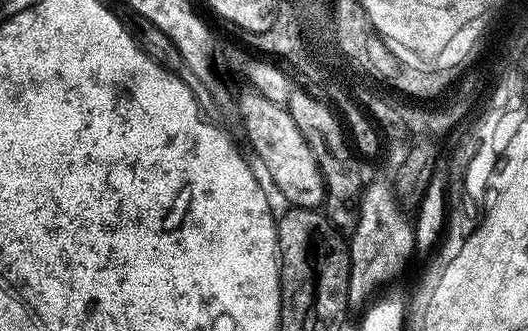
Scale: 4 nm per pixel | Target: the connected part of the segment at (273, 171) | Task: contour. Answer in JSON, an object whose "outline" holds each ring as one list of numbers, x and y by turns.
{"outline":[[248,92,238,99,237,109,241,112,241,125,245,128,245,137,250,147,257,152,274,187,289,200,290,206,317,209,325,199,325,181,321,177,321,168,315,155,311,155,311,147,307,147,307,139,303,139,286,106,273,103,259,92]]}

